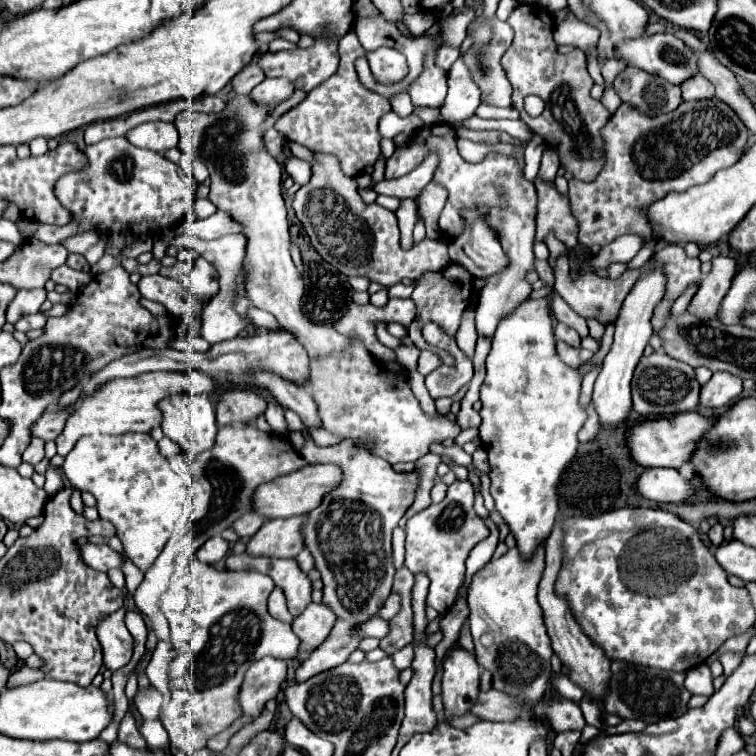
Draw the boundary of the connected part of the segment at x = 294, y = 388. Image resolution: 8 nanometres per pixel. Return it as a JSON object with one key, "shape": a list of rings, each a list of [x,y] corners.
{"shape":[[[255,372],[249,376],[249,382],[259,388],[265,386],[283,408],[297,412],[301,422],[307,428],[323,428],[319,414],[317,414],[317,404],[305,388],[301,388],[293,382],[287,382],[275,374],[269,374],[269,372]]]}

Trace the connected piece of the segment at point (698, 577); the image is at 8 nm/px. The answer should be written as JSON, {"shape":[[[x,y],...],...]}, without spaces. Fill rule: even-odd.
{"shape":[[[621,508],[621,510],[603,512],[599,516],[575,516],[575,518],[563,520],[563,532],[565,532],[563,534],[563,566],[555,580],[555,594],[567,600],[577,624],[583,628],[587,638],[593,640],[593,644],[599,644],[599,648],[603,648],[609,660],[625,660],[629,664],[639,664],[639,666],[659,668],[659,670],[669,670],[669,672],[687,672],[693,666],[705,662],[711,654],[715,654],[727,638],[743,634],[755,622],[755,610],[753,610],[747,590],[735,588],[727,582],[727,572],[717,564],[711,550],[699,538],[699,532],[691,524],[687,524],[685,520],[681,520],[679,516],[671,512],[665,512],[659,508],[657,510]]]}

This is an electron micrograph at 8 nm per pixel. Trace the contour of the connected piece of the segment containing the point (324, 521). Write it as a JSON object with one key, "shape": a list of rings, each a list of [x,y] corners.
{"shape":[[[307,438],[301,448],[301,456],[309,464],[335,462],[343,470],[343,478],[331,492],[327,492],[327,496],[323,496],[321,504],[309,512],[303,522],[303,542],[315,560],[315,568],[321,572],[323,600],[337,614],[337,624],[329,638],[299,664],[295,682],[309,680],[319,672],[347,662],[349,654],[359,644],[359,638],[351,636],[351,628],[373,618],[391,594],[395,572],[391,532],[405,510],[413,504],[417,488],[415,472],[397,474],[391,464],[375,456],[361,440],[343,440],[333,446],[319,446]]]}

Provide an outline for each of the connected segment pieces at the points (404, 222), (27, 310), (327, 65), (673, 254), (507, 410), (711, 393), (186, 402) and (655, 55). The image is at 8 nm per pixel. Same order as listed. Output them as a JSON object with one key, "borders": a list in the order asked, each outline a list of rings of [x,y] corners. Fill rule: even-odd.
{"borders":[[[[409,198],[409,200],[403,200],[399,210],[395,212],[397,220],[399,220],[399,230],[401,230],[401,248],[403,250],[409,250],[413,246],[413,226],[417,222],[417,200],[415,198]]],[[[33,288],[33,290],[19,290],[15,300],[7,308],[7,322],[15,324],[21,316],[39,312],[41,304],[47,300],[45,288]]],[[[323,36],[313,38],[313,46],[309,48],[293,48],[293,50],[283,50],[283,52],[265,52],[259,56],[259,66],[263,68],[265,76],[287,76],[293,80],[295,88],[301,88],[309,92],[323,80],[327,80],[339,64],[339,54],[337,54],[337,44],[339,40],[323,40]]],[[[679,244],[657,246],[655,256],[651,260],[661,262],[665,276],[667,276],[667,292],[665,292],[665,298],[661,300],[661,304],[657,306],[655,318],[653,318],[653,328],[655,328],[655,332],[659,332],[663,328],[663,316],[671,310],[675,298],[689,284],[693,284],[701,278],[701,272],[699,272],[701,262],[697,258],[689,258],[683,252],[683,246],[679,246]]],[[[547,298],[523,300],[509,316],[505,316],[493,336],[493,348],[487,356],[487,376],[481,386],[481,426],[479,438],[491,464],[491,496],[497,512],[515,534],[521,558],[529,560],[547,540],[557,518],[557,484],[565,466],[577,452],[577,432],[587,420],[579,406],[581,376],[575,368],[565,366],[555,354],[553,320]]],[[[715,372],[711,380],[701,388],[701,406],[723,408],[735,400],[743,390],[743,380],[729,372]]],[[[183,392],[183,396],[167,396],[167,400],[159,404],[159,410],[163,412],[163,424],[161,424],[163,434],[175,440],[187,454],[195,456],[213,446],[217,426],[215,426],[215,408],[209,396],[203,394],[187,396],[187,392]]],[[[663,32],[663,34],[655,34],[651,38],[637,38],[637,40],[627,40],[621,42],[617,46],[617,56],[619,58],[627,58],[627,62],[631,66],[643,68],[655,76],[661,76],[663,80],[671,82],[671,84],[683,84],[685,80],[689,80],[691,76],[699,74],[699,66],[697,66],[697,54],[677,36]]]]}

